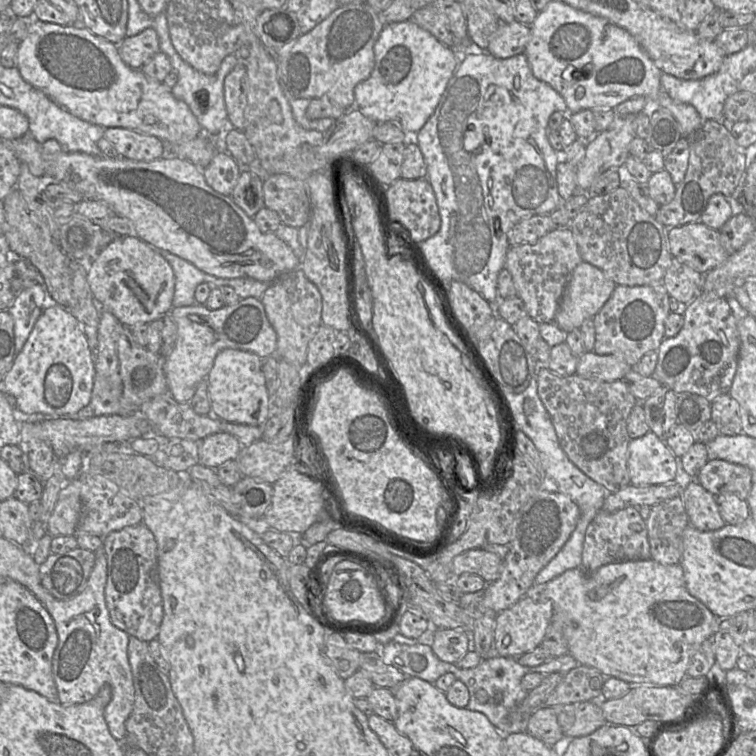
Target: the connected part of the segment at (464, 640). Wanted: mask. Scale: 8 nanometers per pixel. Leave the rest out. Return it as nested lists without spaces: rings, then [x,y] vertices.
[[[437,629],[431,648],[440,660],[456,664],[471,648],[471,636],[462,630]]]

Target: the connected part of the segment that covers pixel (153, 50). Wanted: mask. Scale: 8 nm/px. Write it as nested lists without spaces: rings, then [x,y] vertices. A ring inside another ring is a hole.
[[[149,27],[139,34],[125,37],[118,46],[120,57],[131,69],[141,69],[145,63],[160,51],[157,32]]]

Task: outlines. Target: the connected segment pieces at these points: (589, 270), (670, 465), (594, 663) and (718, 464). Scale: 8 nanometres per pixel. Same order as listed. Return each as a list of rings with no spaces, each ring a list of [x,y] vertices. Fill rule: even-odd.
[[[582,261],[572,272],[554,317],[556,325],[565,332],[579,329],[586,319],[593,318],[610,298],[616,287],[599,268]]]
[[[650,431],[643,437],[630,440],[627,468],[630,484],[636,487],[664,485],[676,479],[676,457],[667,445]]]
[[[652,559],[643,560],[643,561],[627,561],[627,562],[619,562],[619,563],[613,563],[608,564],[605,566],[600,567],[598,570],[596,570],[592,574],[587,574],[584,572],[582,568],[577,569],[571,569],[568,571],[565,571],[561,575],[555,577],[554,579],[547,582],[545,585],[532,587],[531,593],[528,593],[525,596],[532,596],[533,598],[537,598],[538,600],[550,600],[553,607],[553,614],[560,615],[560,620],[562,621],[562,628],[564,632],[565,639],[567,641],[568,645],[568,653],[580,664],[583,666],[591,667],[596,670],[598,670],[604,677],[614,677],[620,680],[623,680],[624,682],[630,684],[630,685],[640,685],[640,684],[656,684],[660,686],[678,686],[681,681],[687,676],[686,670],[689,666],[690,660],[696,650],[699,648],[699,646],[702,644],[703,641],[711,637],[716,631],[717,631],[717,618],[702,602],[700,602],[698,599],[693,597],[686,589],[685,582],[684,582],[684,573],[683,569],[680,564],[675,565],[662,565],[660,563],[657,563],[653,561]]]
[[[708,460],[697,473],[695,480],[710,494],[734,494],[747,500],[752,488],[749,468],[723,460]]]

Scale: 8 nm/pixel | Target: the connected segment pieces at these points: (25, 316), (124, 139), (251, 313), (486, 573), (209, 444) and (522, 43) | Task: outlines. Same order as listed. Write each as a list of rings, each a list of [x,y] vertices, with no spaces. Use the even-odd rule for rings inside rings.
[[[42,284],[23,288],[7,310],[14,320],[15,354],[18,355],[47,306],[47,291]]]
[[[109,127],[105,128],[104,137],[120,157],[150,162],[165,155],[165,143],[156,136],[122,127]]]
[[[248,297],[240,299],[236,304],[225,305],[216,310],[210,310],[204,304],[173,307],[169,314],[177,326],[177,339],[165,358],[164,373],[168,391],[177,402],[188,403],[191,400],[199,383],[206,379],[212,369],[217,353],[225,348],[252,352],[260,358],[276,355],[277,335],[268,321],[260,299]]]
[[[482,548],[467,550],[452,560],[452,576],[463,573],[480,576],[486,583],[497,580],[502,571],[503,560],[496,554]]]
[[[227,432],[214,433],[195,442],[198,443],[198,463],[213,469],[235,460],[242,447],[236,437]]]
[[[517,20],[511,23],[500,22],[490,38],[486,51],[496,58],[510,58],[524,53],[531,37],[530,26]]]

